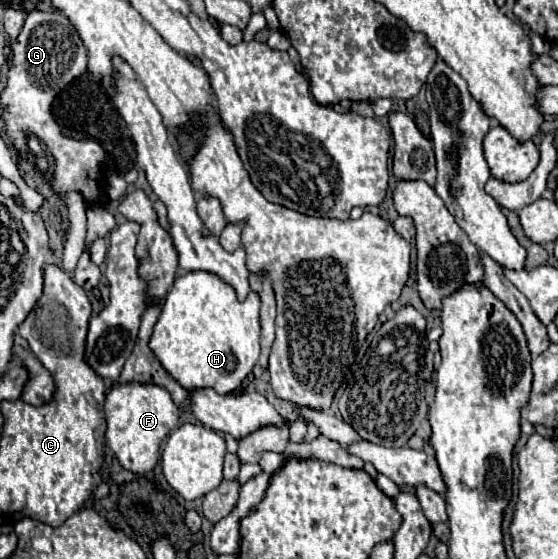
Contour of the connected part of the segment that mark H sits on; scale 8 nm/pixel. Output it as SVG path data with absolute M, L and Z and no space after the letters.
M185 273L175 279L173 287L169 289L161 305L161 315L153 327L149 347L161 361L165 371L187 391L211 387L217 393L227 395L241 385L241 381L251 373L259 359L259 305L259 295L253 291L249 293L247 301L239 303L235 289L213 273Z

